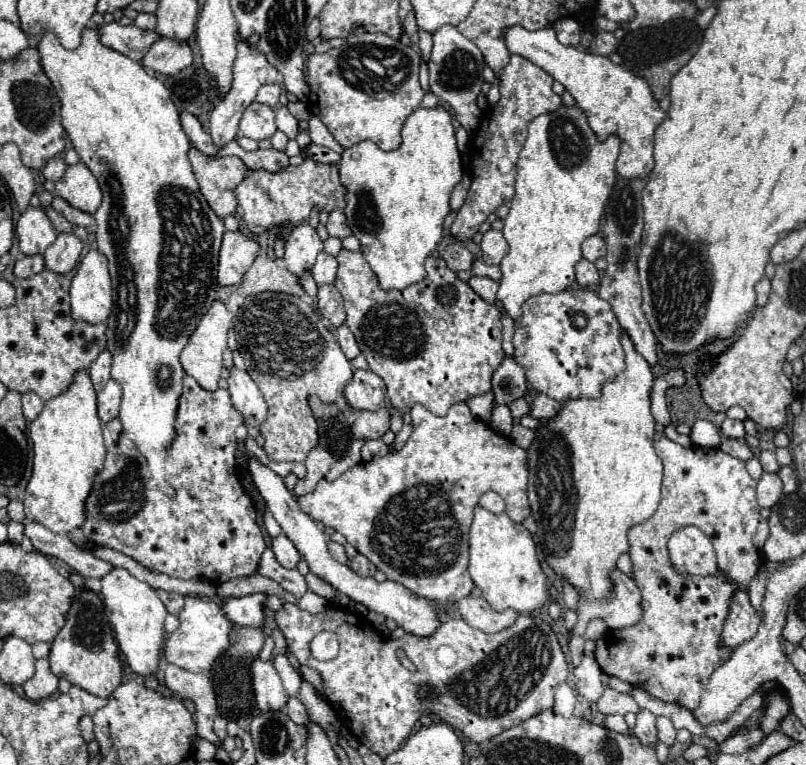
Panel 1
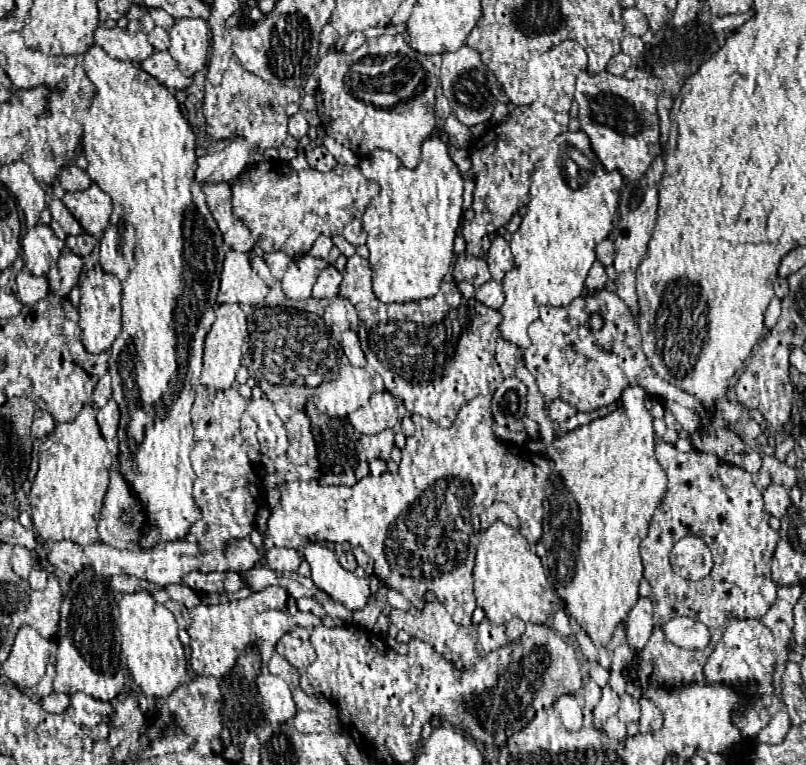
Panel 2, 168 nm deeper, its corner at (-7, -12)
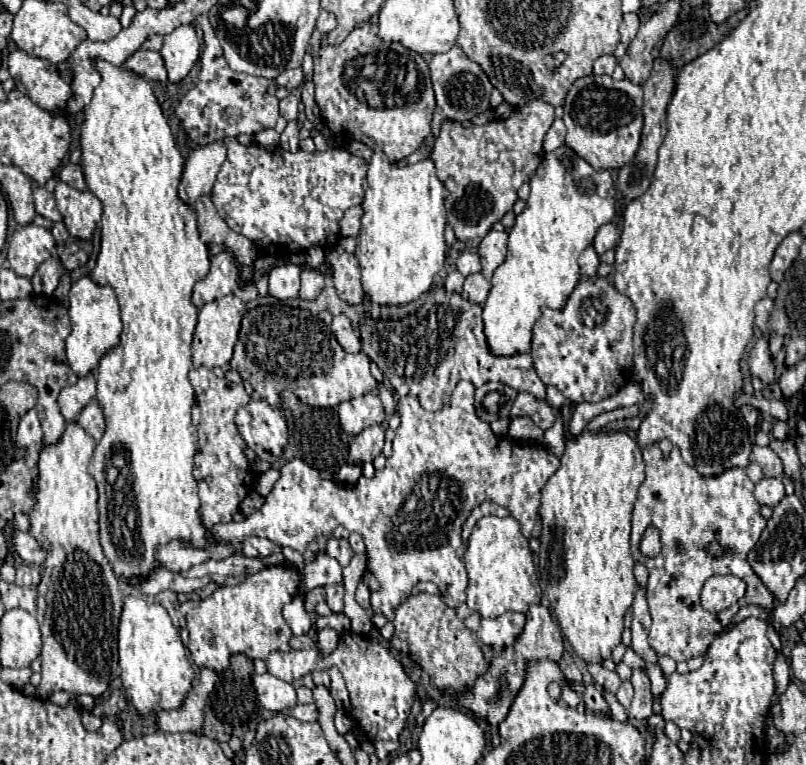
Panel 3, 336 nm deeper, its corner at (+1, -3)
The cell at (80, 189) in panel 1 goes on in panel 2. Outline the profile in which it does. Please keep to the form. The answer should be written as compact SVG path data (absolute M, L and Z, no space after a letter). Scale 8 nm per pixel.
M96 184L80 192L66 192L62 196L68 212L78 220L86 234L100 234L110 218L112 200Z

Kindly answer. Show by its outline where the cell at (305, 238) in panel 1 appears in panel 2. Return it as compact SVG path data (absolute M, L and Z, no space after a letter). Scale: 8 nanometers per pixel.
M302 256L300 260L292 262L292 268L286 268L282 276L282 286L288 298L292 300L306 300L312 296L312 286L318 274L328 266L326 260L314 256Z

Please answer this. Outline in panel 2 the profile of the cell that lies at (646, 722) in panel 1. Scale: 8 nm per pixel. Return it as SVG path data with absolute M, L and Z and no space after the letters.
M640 698L640 704L642 704L642 718L640 718L640 734L650 734L650 732L656 732L660 726L662 726L662 712L658 710L658 706L648 700L648 698Z

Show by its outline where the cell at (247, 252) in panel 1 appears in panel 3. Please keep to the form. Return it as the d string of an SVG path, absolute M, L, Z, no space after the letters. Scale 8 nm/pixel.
M222 251L216 257L212 257L208 275L194 285L192 303L200 309L200 303L210 303L210 301L220 299L220 297L230 295L230 293L238 295L246 303L256 299L254 283L242 285L236 259L232 257L232 253Z

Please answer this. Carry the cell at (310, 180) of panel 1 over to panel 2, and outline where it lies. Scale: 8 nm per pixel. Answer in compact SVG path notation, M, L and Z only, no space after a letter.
M266 160L260 164L254 164L248 172L234 178L234 192L232 192L232 210L234 214L252 230L254 242L262 252L286 252L288 256L304 254L312 248L314 240L320 234L326 236L340 236L342 228L356 218L362 218L362 212L370 204L370 200L378 194L378 186L370 184L360 172L358 166L336 166L340 170L332 172L318 172L314 168L306 168L302 172L290 170L290 166L284 160Z

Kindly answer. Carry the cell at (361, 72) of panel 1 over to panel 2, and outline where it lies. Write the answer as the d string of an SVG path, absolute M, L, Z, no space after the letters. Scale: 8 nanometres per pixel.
M380 36L368 40L352 54L342 54L330 50L328 56L320 58L312 70L312 76L318 80L318 88L322 94L322 128L334 138L338 144L350 148L356 156L366 156L372 150L388 150L400 158L406 168L416 168L420 162L420 146L422 140L432 136L436 128L434 114L434 84L430 72L424 70L418 54L406 46L402 38Z

